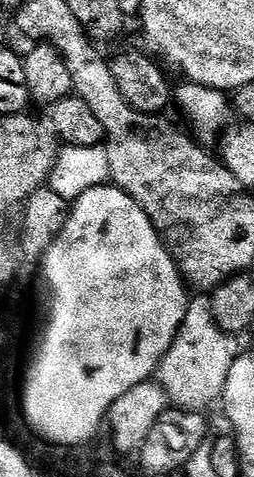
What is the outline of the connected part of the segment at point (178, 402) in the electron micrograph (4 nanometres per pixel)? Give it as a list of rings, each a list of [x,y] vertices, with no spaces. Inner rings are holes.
[[[199,293],[187,304],[187,312],[179,325],[179,332],[171,348],[159,362],[157,382],[172,408],[206,412],[211,402],[218,400],[225,389],[229,369],[237,358],[236,340],[217,325],[211,313],[211,300]]]

